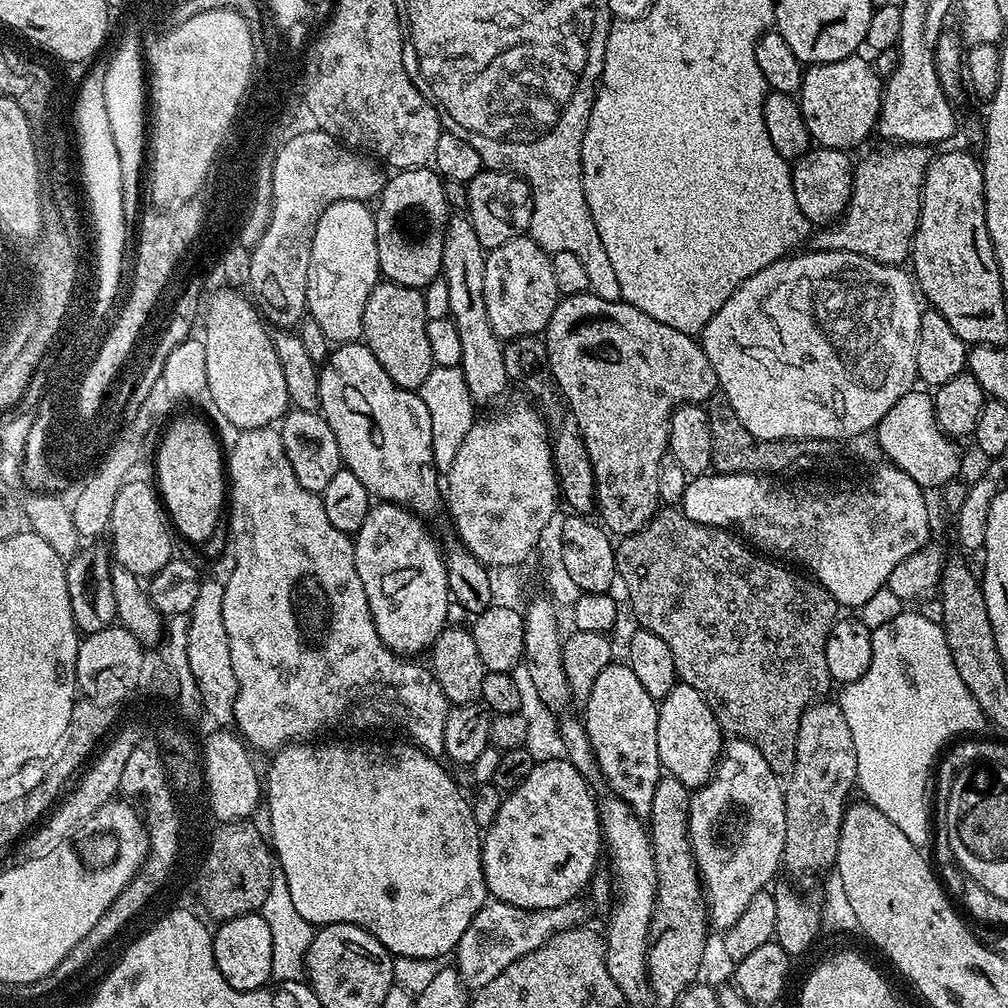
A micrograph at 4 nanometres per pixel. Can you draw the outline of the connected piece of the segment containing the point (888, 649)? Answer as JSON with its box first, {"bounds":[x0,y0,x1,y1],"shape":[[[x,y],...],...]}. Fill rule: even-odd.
{"bounds":[838,610,986,850],"shape":[[[901,610],[898,618],[886,622],[886,626],[873,628],[872,657],[866,674],[862,674],[860,680],[843,685],[839,691],[838,703],[840,709],[846,718],[846,726],[850,726],[850,734],[854,734],[854,750],[858,758],[856,782],[859,791],[864,791],[863,799],[867,803],[873,804],[878,810],[882,810],[882,814],[886,814],[886,818],[890,818],[890,822],[894,822],[894,826],[898,826],[898,830],[902,830],[902,834],[906,834],[906,838],[910,838],[910,842],[914,842],[916,848],[928,850],[928,847],[932,844],[932,808],[928,805],[928,792],[930,796],[930,777],[937,767],[938,757],[945,751],[946,746],[951,745],[957,738],[963,737],[965,734],[983,733],[980,731],[983,730],[984,724],[986,725],[983,710],[979,708],[978,702],[974,700],[974,696],[970,694],[966,683],[962,682],[957,667],[954,666],[954,658],[951,656],[950,647],[946,642],[946,634],[943,632],[941,625],[930,622],[930,619],[926,618],[920,610],[914,610],[914,612]]]}

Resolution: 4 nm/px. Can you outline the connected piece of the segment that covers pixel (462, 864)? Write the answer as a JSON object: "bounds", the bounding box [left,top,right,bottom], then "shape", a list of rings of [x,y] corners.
{"bounds":[266,740,490,958],"shape":[[[336,740],[333,744],[312,744],[316,742],[289,742],[271,757],[272,765],[266,776],[266,807],[270,814],[271,847],[274,849],[275,859],[278,861],[279,871],[284,873],[286,886],[290,886],[290,899],[294,902],[298,914],[306,918],[314,926],[325,924],[353,924],[365,928],[393,957],[406,958],[444,958],[451,953],[456,944],[466,934],[466,926],[482,910],[484,904],[489,903],[490,893],[486,886],[484,867],[482,866],[482,829],[474,820],[472,805],[469,797],[460,793],[456,780],[443,768],[437,757],[428,755],[411,742],[392,742],[387,745],[391,752],[404,752],[404,788],[372,788],[372,749],[376,746],[372,742],[351,744],[348,740]]]}

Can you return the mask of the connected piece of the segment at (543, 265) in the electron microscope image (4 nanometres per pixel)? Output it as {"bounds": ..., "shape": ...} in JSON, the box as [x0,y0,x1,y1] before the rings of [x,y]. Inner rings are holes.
{"bounds":[485,234,561,341],"shape":[[[525,234],[491,249],[485,258],[486,318],[501,341],[519,336],[540,336],[554,314],[557,300],[561,299],[558,286],[554,286],[552,257]]]}

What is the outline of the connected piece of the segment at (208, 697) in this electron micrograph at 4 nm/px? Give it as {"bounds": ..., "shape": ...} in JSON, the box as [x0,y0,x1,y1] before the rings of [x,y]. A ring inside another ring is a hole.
{"bounds":[186,579,238,726],"shape":[[[201,579],[198,598],[194,598],[189,618],[189,634],[186,653],[190,671],[198,684],[204,711],[217,720],[217,725],[228,726],[233,723],[232,711],[238,694],[238,682],[234,678],[234,666],[230,666],[230,638],[226,638],[226,626],[222,622],[222,594],[224,585],[218,579]]]}

